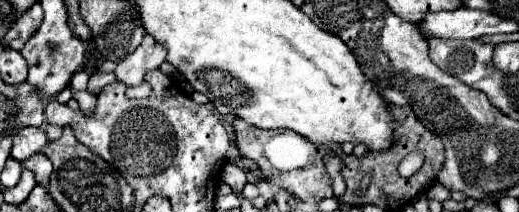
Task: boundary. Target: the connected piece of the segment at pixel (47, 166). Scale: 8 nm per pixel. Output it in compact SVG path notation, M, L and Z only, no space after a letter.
M35 154L35 156L31 156L29 160L23 161L21 166L23 166L23 168L31 168L31 170L35 172L35 180L37 180L37 184L47 186L49 174L51 174L51 170L53 170L53 166L51 166L51 162L47 160L47 156L43 156L43 154Z

